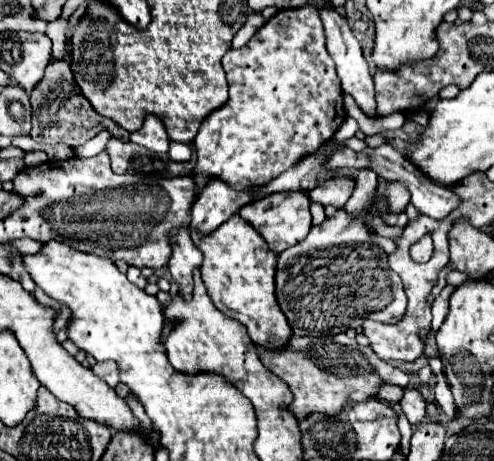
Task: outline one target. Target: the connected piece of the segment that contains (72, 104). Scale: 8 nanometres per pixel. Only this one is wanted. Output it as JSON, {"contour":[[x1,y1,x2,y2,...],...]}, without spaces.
{"contour":[[67,61,49,63,47,69,45,69,43,81,29,93,29,99,31,99,31,105,33,105,31,137,37,143,43,143,43,145,65,143,71,149,75,149,75,147,83,145,85,141,93,139,103,129,107,129,111,133,111,137,117,137,121,141,129,141,129,131,121,129,111,119,101,117,99,113,95,113,91,103,81,93,79,85,75,83,75,77,73,77,71,67,69,67]]}

